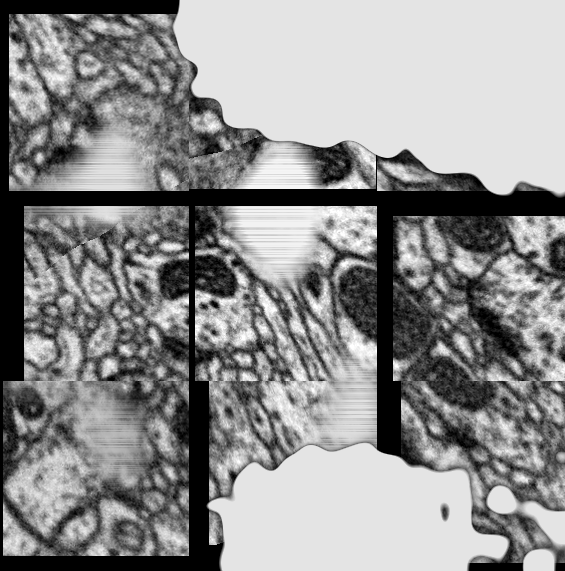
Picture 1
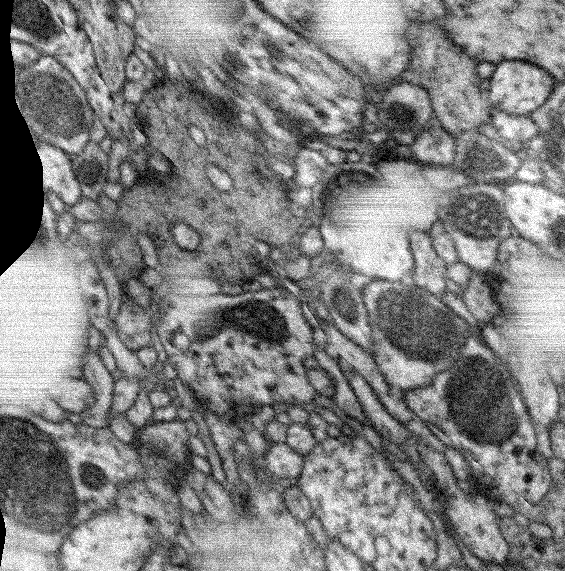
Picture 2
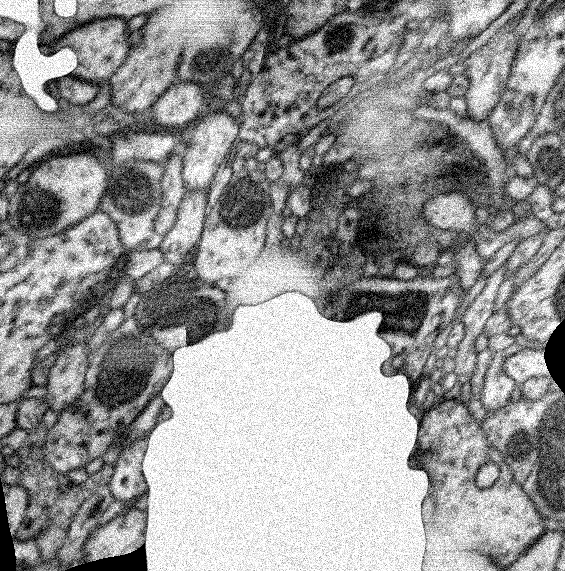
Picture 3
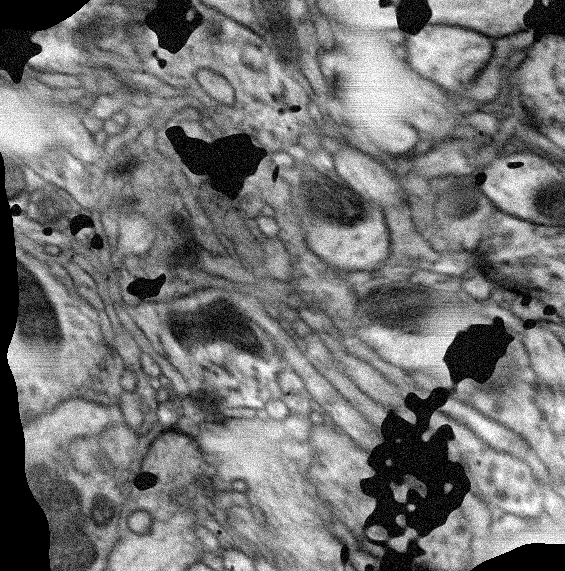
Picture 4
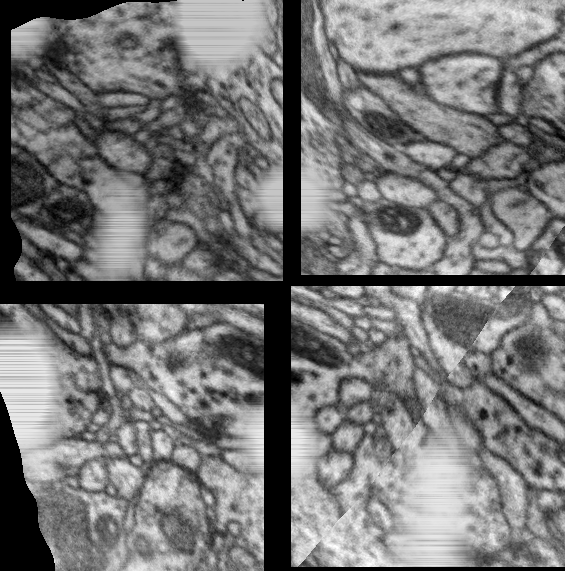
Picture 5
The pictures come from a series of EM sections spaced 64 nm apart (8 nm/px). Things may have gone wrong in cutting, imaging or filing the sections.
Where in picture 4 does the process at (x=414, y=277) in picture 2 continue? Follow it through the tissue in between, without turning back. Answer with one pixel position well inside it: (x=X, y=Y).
(x=400, y=219)

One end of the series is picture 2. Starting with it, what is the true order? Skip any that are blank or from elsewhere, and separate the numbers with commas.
2, 1, 3, 4, 5

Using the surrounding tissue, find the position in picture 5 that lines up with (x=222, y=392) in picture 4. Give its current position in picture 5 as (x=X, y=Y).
(x=221, y=421)

